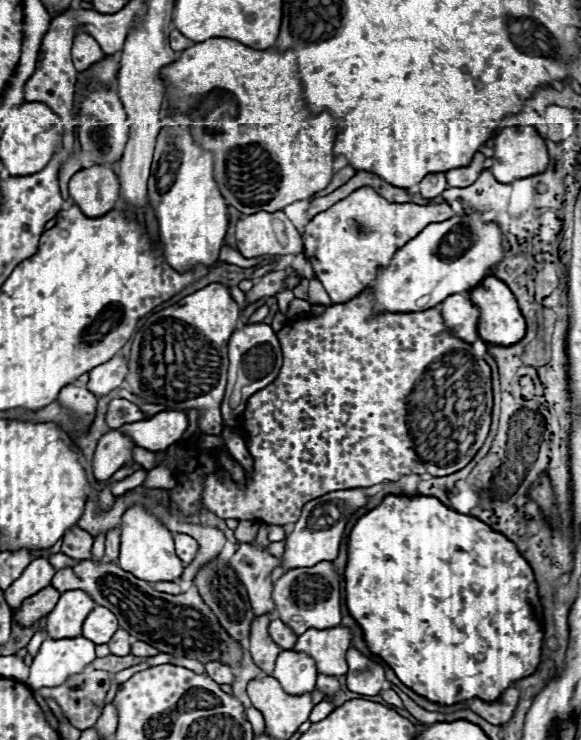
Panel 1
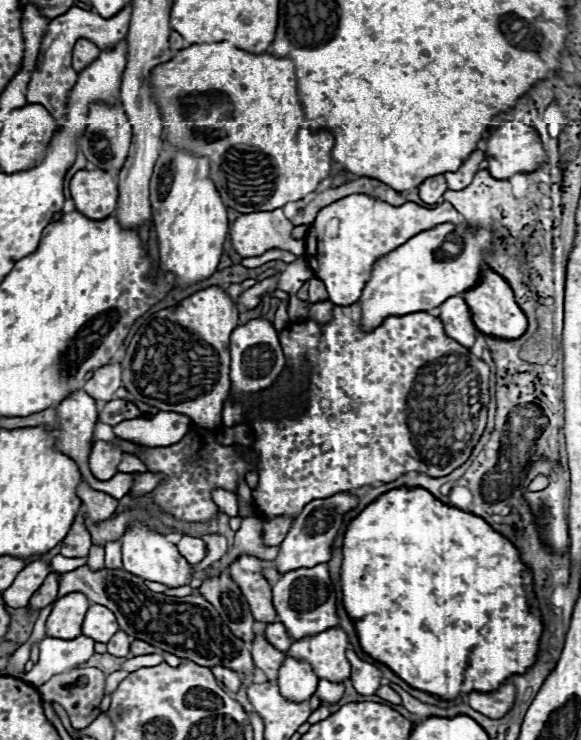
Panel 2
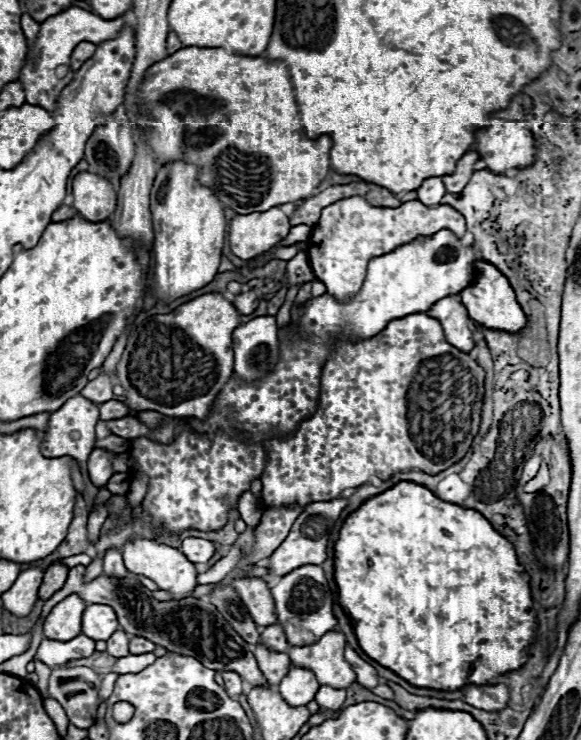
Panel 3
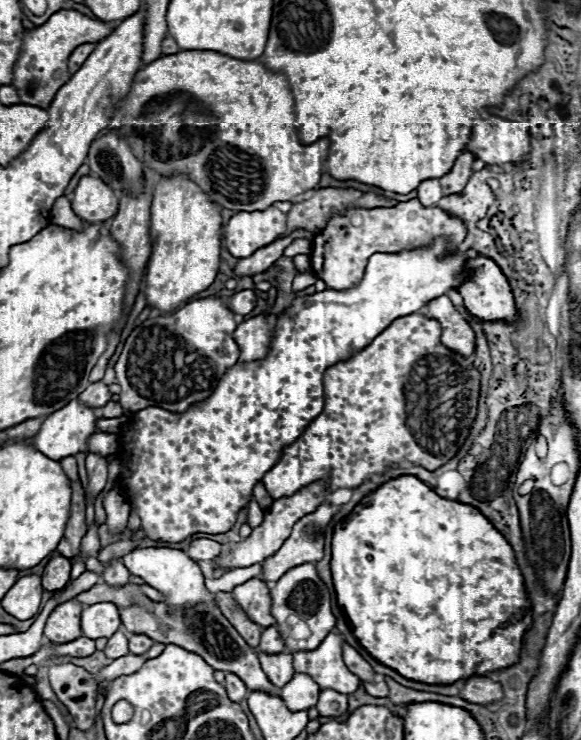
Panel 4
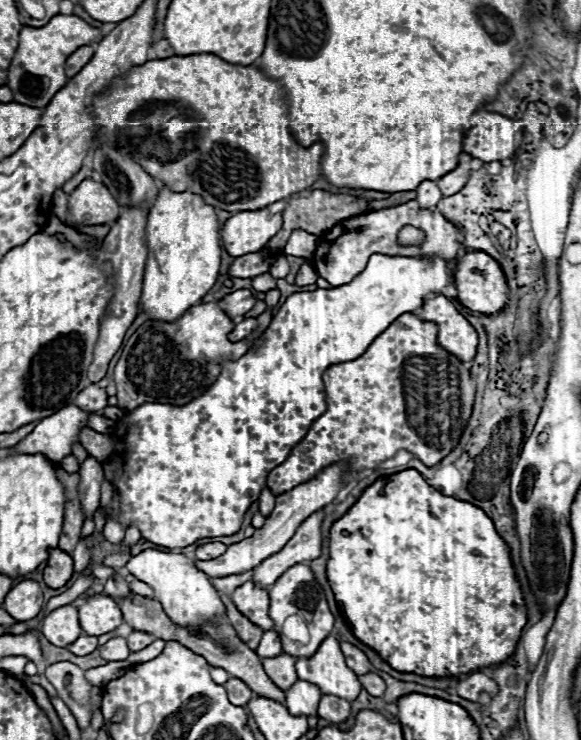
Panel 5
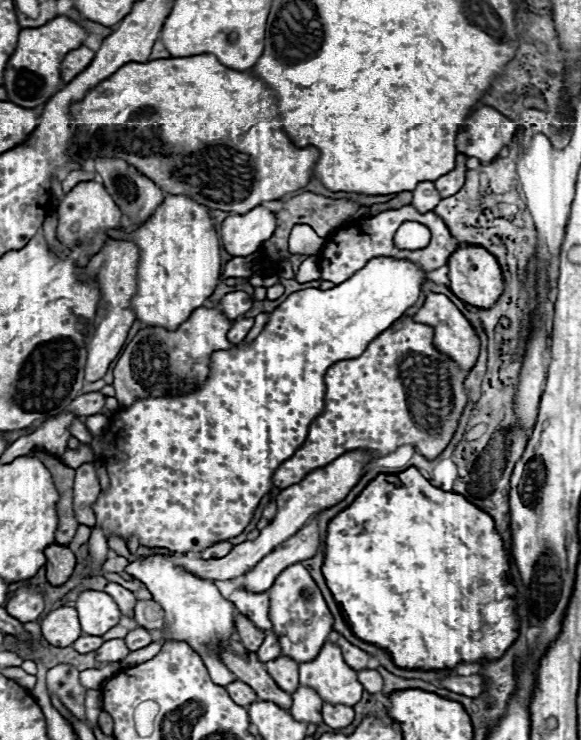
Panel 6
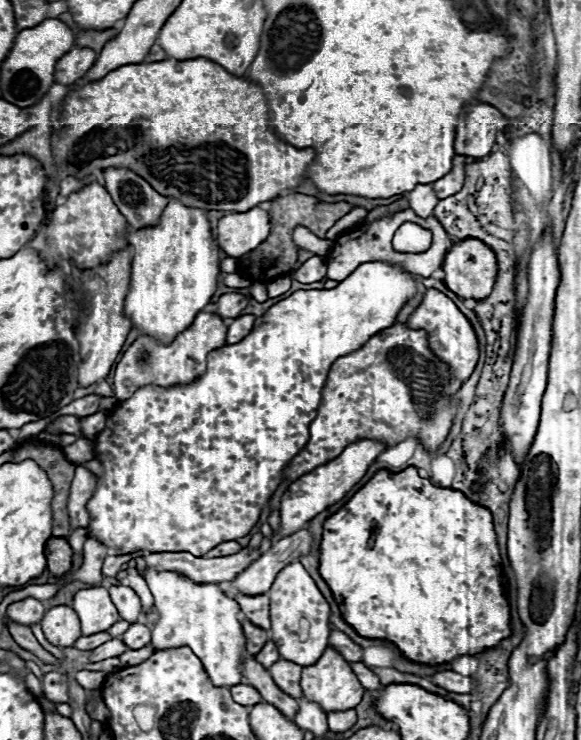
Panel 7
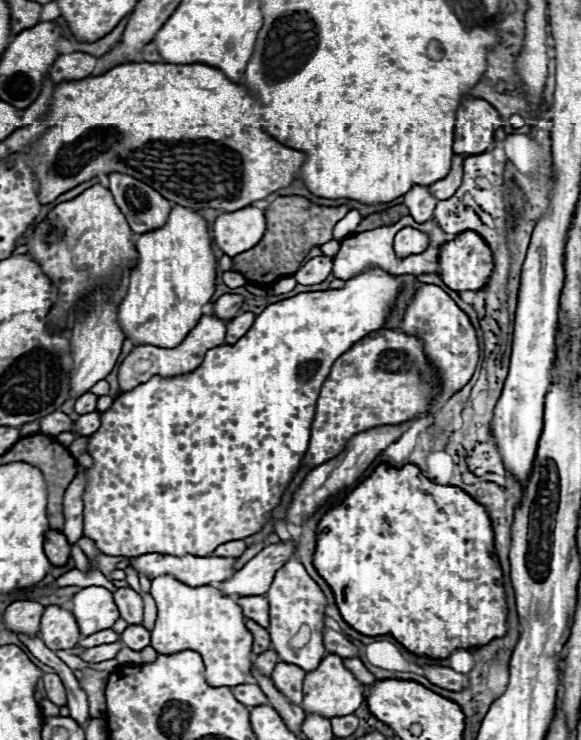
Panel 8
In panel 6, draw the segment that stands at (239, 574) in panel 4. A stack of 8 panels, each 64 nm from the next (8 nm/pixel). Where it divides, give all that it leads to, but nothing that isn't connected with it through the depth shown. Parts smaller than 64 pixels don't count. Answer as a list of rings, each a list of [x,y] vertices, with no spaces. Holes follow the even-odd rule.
[[[244,574],[232,580],[214,581],[214,584],[220,590],[220,593],[222,594],[222,596],[227,598],[237,588],[242,587],[240,586],[240,584],[242,584],[242,580],[244,580]]]

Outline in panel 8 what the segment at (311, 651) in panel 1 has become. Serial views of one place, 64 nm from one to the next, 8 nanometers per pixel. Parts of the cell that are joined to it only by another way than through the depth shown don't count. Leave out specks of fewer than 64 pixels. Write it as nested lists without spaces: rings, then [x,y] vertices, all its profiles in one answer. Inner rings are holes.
[[[328,654],[320,666],[314,672],[308,672],[304,678],[304,700],[302,710],[306,714],[318,714],[322,718],[336,718],[336,716],[348,716],[354,714],[354,710],[364,700],[364,686],[348,672],[342,664],[342,658],[336,654]]]

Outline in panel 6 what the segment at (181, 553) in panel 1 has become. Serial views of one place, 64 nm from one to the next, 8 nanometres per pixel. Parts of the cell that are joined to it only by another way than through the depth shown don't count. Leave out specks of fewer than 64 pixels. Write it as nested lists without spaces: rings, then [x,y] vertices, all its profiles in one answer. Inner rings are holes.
[[[218,542],[218,544],[214,544],[214,546],[210,546],[210,548],[206,548],[200,556],[202,558],[222,558],[222,556],[226,556],[230,550],[234,548],[234,544],[230,544],[230,542]]]

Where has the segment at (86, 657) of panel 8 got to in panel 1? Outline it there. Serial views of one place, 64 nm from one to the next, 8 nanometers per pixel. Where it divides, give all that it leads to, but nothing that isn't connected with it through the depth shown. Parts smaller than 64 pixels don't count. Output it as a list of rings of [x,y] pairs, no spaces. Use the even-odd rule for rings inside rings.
[[[120,628],[114,634],[114,638],[108,642],[108,646],[110,646],[110,652],[114,656],[128,656],[130,654],[130,646],[132,646],[132,638],[130,638],[130,634],[126,634],[126,630]]]

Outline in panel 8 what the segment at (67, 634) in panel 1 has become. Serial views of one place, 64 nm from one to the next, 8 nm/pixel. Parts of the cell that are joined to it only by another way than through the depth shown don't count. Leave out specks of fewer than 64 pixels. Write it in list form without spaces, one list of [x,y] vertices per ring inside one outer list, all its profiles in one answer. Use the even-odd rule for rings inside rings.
[[[48,606],[40,622],[42,640],[50,650],[68,650],[74,648],[80,640],[80,630],[72,612],[58,606]]]

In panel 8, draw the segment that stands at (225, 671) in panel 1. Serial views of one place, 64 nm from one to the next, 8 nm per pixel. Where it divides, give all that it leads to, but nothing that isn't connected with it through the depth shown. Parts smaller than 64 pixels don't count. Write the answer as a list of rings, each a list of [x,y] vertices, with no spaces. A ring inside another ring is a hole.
[[[242,684],[242,686],[236,686],[232,692],[234,692],[236,700],[242,702],[244,706],[248,706],[248,708],[268,704],[268,698],[266,698],[266,694],[260,690],[258,684]]]

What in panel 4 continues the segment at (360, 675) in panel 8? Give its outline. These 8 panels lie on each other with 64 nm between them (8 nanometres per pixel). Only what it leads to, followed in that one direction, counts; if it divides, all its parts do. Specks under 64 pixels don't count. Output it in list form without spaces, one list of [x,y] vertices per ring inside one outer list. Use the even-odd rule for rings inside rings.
[[[364,682],[364,688],[366,688],[366,692],[372,694],[372,696],[378,696],[378,698],[388,696],[388,686],[386,686],[386,682]]]

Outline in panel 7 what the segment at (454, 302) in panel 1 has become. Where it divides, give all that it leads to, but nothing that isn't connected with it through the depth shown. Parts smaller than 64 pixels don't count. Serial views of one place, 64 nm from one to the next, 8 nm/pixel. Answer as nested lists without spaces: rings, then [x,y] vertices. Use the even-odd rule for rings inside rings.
[[[428,288],[418,308],[410,314],[406,326],[412,330],[428,332],[428,348],[432,350],[434,356],[438,356],[442,362],[448,364],[456,380],[464,382],[470,378],[478,362],[478,338],[470,320],[458,310],[458,306],[446,294],[442,294],[436,288]]]

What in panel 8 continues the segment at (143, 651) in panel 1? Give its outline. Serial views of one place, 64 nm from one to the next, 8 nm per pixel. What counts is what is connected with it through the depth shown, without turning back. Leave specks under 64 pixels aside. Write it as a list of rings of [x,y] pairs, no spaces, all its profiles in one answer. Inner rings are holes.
[[[128,626],[120,634],[120,640],[124,646],[128,646],[132,650],[142,650],[142,648],[150,646],[150,632],[144,626]]]

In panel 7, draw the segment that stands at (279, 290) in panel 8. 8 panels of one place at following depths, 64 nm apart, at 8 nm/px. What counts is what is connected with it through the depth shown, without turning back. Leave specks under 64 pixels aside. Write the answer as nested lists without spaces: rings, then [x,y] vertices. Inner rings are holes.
[[[290,276],[276,278],[276,280],[272,280],[272,282],[268,284],[268,296],[270,296],[270,298],[276,298],[276,296],[288,292],[290,286],[292,286],[292,278],[290,278]]]

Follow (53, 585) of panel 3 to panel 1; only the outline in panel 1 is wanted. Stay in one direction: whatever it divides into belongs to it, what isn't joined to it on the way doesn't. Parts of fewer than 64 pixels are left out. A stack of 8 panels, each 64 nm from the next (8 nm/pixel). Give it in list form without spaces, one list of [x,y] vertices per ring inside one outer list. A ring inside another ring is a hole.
[[[48,584],[46,588],[42,588],[40,592],[36,592],[28,600],[24,600],[24,604],[16,612],[18,624],[22,624],[22,626],[34,624],[36,620],[40,620],[42,616],[46,616],[56,606],[58,598],[60,598],[60,592],[52,584]]]

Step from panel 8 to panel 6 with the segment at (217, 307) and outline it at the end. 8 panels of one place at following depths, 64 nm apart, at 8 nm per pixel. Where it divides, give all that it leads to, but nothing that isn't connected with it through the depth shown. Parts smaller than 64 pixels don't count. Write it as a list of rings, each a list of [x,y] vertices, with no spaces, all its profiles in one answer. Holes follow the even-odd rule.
[[[230,292],[230,294],[226,294],[226,296],[220,300],[220,304],[218,304],[220,312],[222,312],[228,320],[240,318],[244,312],[250,310],[250,306],[252,306],[252,298],[250,298],[246,292]]]

